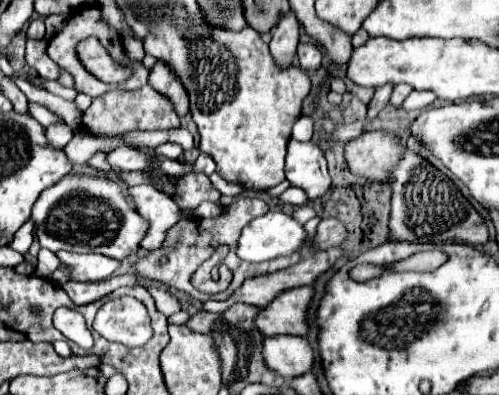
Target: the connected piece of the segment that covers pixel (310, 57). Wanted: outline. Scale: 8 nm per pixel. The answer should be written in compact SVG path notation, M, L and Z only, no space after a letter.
M304 42L298 46L298 56L300 56L300 66L304 70L316 70L322 64L322 48L316 42Z

